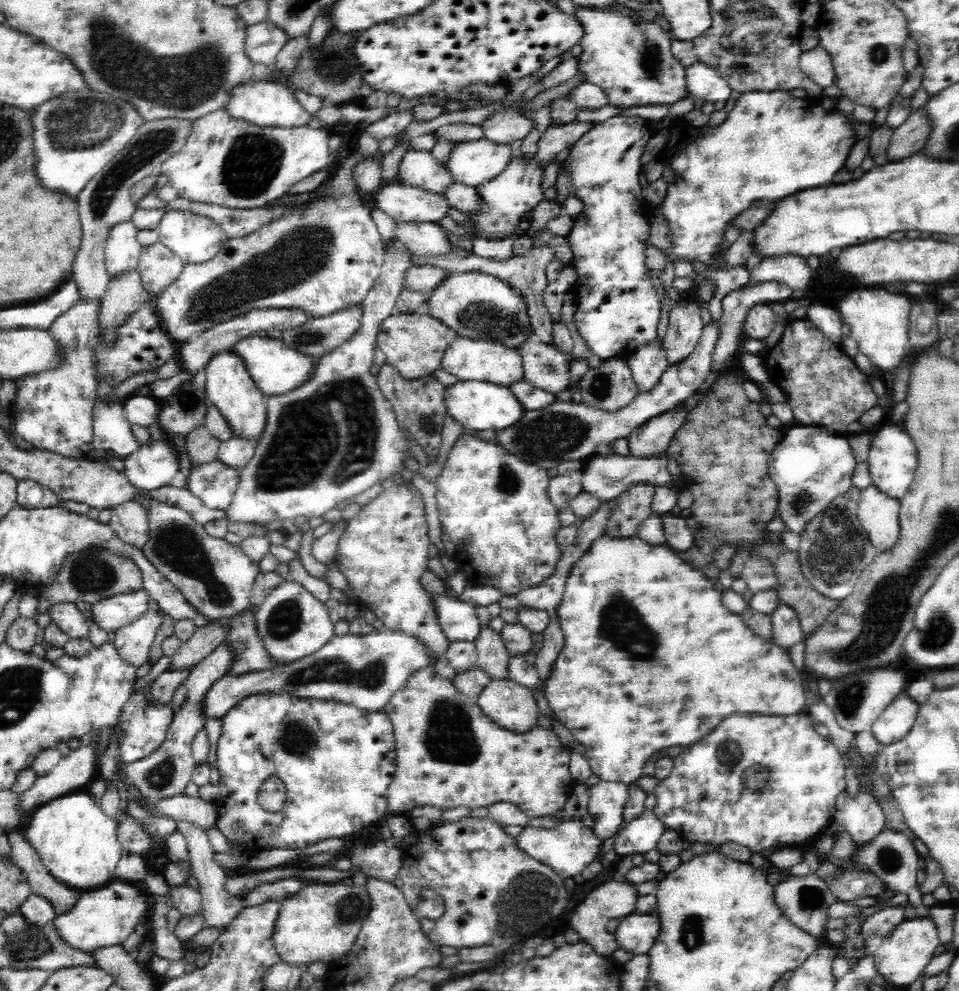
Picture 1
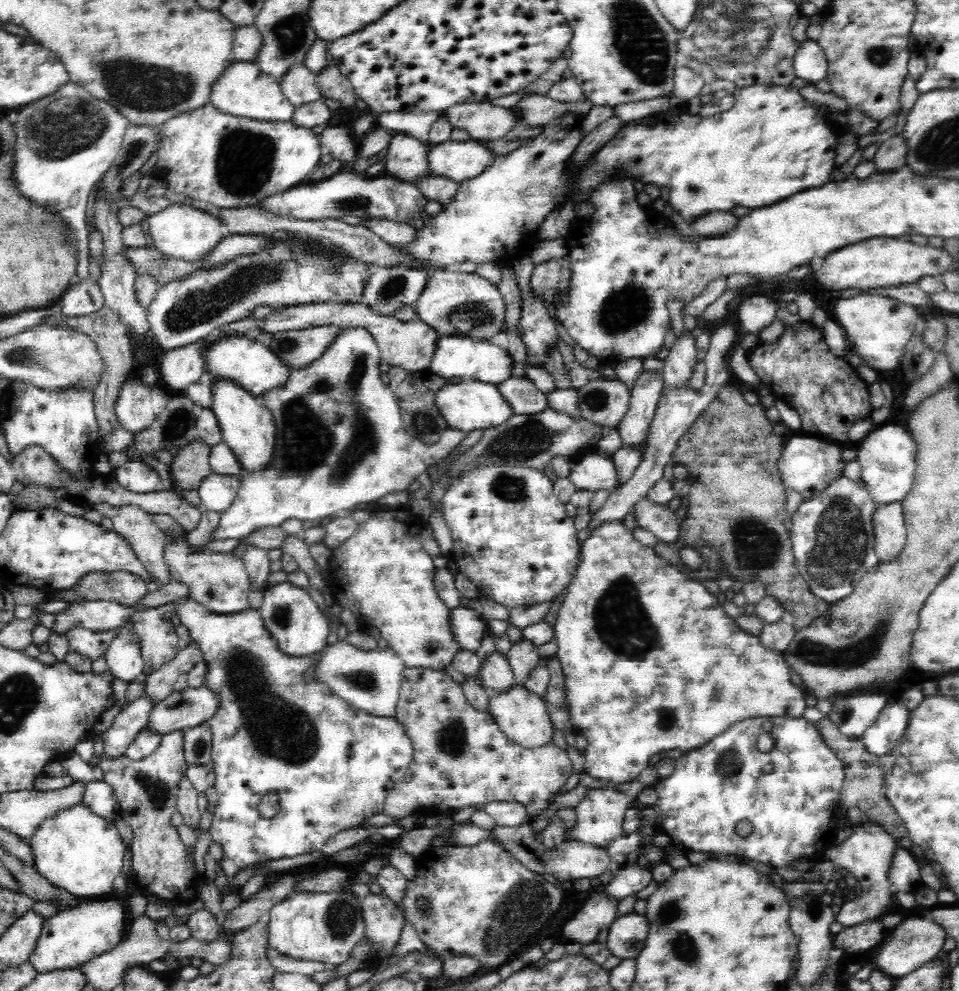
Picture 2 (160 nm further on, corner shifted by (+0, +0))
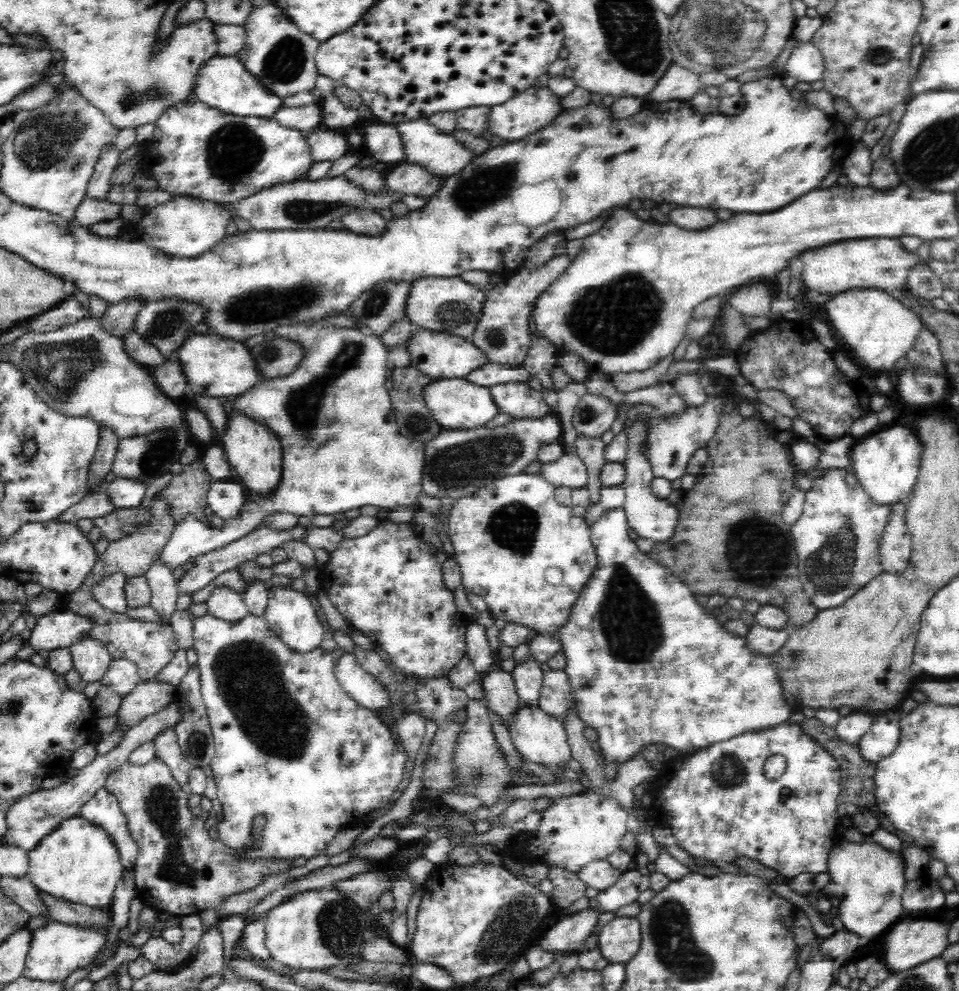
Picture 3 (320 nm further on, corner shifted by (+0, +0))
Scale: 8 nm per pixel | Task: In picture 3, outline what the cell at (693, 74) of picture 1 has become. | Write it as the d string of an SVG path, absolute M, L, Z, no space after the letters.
M672 63L667 73L660 78L655 89L648 93L646 102L668 102L672 100L689 100L700 91L699 76L680 65Z

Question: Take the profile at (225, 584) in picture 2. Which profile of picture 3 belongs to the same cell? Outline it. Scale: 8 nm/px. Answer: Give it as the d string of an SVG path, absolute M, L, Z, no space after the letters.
M230 587L216 588L205 603L208 614L226 623L241 622L248 615L243 597Z

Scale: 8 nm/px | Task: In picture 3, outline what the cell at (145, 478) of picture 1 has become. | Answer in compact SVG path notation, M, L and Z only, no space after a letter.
M118 478L105 486L107 498L115 510L138 507L147 486L142 480Z

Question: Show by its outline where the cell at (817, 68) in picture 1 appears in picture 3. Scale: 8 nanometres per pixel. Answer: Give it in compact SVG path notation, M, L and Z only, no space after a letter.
M799 41L787 60L784 76L810 84L821 80L824 70L824 59L819 48L811 41Z

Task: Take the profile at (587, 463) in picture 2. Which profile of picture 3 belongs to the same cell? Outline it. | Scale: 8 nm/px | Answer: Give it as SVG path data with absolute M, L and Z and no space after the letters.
M565 452L554 462L540 462L538 474L555 488L587 487L588 470L578 455Z

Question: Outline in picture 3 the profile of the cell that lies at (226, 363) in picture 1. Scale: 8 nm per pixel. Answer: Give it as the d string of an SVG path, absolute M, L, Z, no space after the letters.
M238 416L230 428L230 434L224 438L222 444L233 479L243 483L246 493L252 496L268 496L277 489L282 478L283 452L276 433L250 416L249 418Z

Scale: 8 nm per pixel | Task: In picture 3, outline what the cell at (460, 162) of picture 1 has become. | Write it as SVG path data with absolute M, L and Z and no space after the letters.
M416 119L400 122L395 125L398 135L402 139L405 163L423 166L429 173L437 177L450 177L471 163L474 154L453 137L452 134L444 134L429 123L428 119Z

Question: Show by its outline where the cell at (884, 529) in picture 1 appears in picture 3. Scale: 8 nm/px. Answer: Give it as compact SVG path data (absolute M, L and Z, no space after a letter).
M897 503L889 515L888 526L885 526L881 536L880 557L883 573L898 575L908 567L909 559L912 558L912 541L905 516L907 507Z

